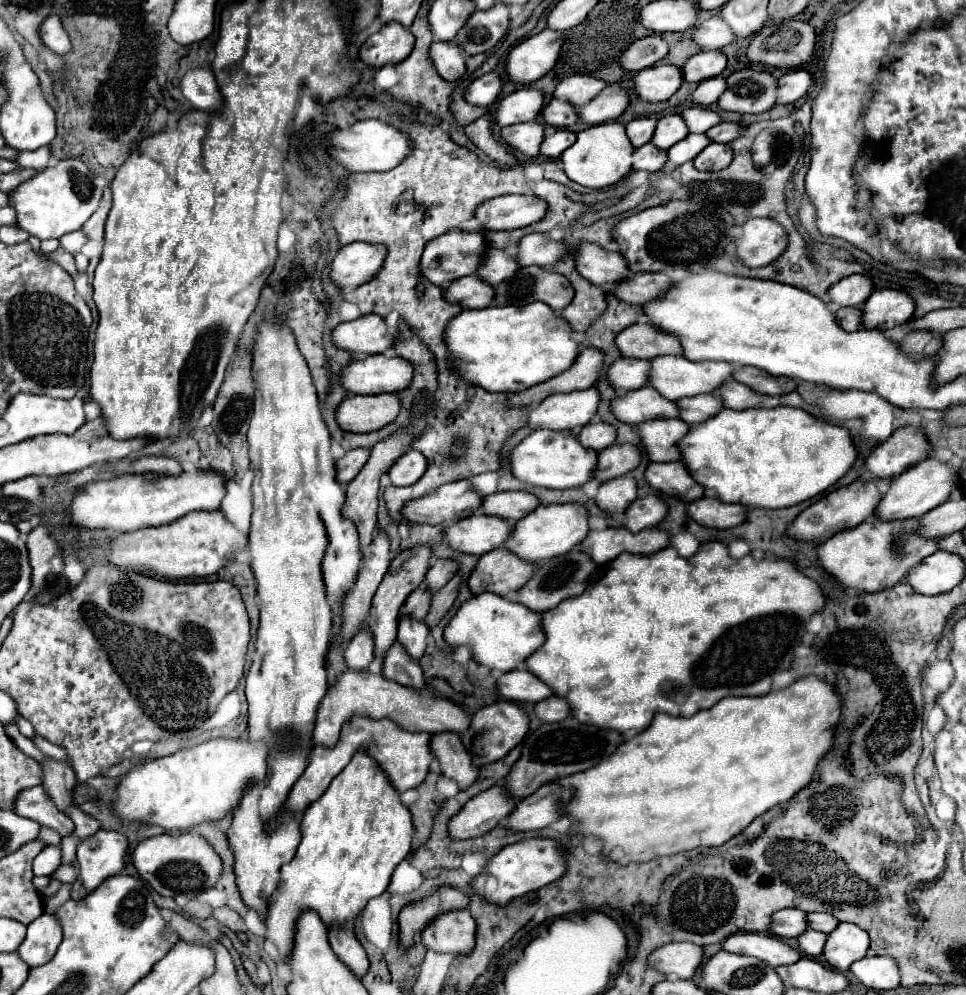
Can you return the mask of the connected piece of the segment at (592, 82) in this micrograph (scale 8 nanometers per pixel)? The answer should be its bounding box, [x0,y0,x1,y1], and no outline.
[554,74,606,106]

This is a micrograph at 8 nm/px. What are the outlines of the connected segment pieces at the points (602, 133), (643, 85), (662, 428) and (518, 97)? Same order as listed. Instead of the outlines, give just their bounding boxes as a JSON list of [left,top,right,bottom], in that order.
[[560,124,634,190],[632,64,682,102],[636,420,690,458],[494,88,544,128]]

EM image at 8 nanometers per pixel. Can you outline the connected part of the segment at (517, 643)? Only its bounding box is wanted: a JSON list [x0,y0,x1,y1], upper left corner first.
[444,592,544,672]

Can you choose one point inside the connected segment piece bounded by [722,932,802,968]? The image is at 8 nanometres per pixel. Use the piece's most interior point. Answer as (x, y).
(769, 949)

